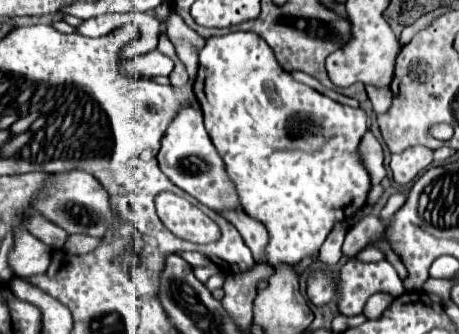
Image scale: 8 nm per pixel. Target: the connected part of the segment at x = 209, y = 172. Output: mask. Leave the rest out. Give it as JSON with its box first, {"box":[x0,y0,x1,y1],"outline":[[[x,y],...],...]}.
{"box":[157,106,246,213],"outline":[[[191,106],[182,107],[182,111],[170,123],[170,127],[161,141],[157,159],[164,175],[198,202],[204,205],[214,205],[214,211],[238,209],[238,213],[246,213],[242,209],[242,203],[238,201],[234,183],[226,177],[226,167],[224,167],[222,157],[214,149],[208,133],[202,125],[200,111],[196,111]]]}

